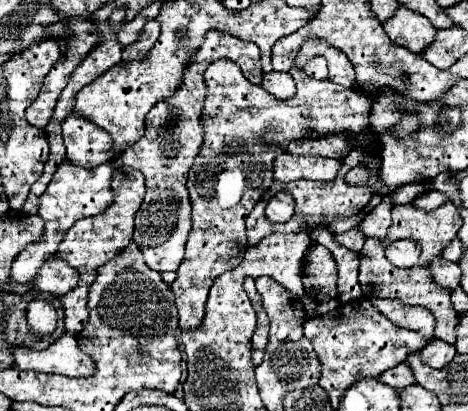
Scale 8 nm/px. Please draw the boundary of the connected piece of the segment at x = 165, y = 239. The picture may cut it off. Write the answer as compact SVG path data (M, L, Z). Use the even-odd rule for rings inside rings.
M208 30L200 50L196 50L188 62L180 88L170 98L152 106L152 110L146 114L146 134L120 158L124 166L140 170L146 178L146 196L140 210L136 212L134 242L142 250L146 264L156 272L178 270L184 258L184 244L192 226L186 178L204 136L204 124L200 120L200 110L206 98L204 70L216 58L228 58L236 62L242 74L253 84L262 82L264 72L260 66L260 50L254 42L242 42L240 38L220 30Z

